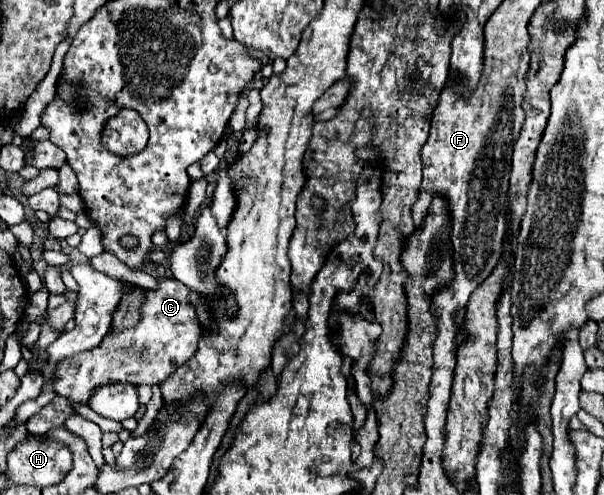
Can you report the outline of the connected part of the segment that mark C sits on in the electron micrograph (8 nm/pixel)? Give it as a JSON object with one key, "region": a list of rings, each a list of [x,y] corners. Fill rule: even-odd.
{"region":[[[161,277],[159,285],[155,289],[147,289],[143,297],[143,305],[139,305],[139,323],[133,327],[125,329],[109,329],[107,337],[89,351],[77,353],[75,357],[67,357],[67,361],[59,361],[59,369],[55,369],[55,395],[61,395],[73,403],[87,405],[89,397],[95,389],[103,385],[115,385],[115,383],[131,383],[135,387],[139,385],[161,385],[179,365],[183,365],[187,359],[195,355],[197,343],[199,343],[199,321],[195,321],[195,305],[191,305],[191,291],[171,279],[171,277]]]}

